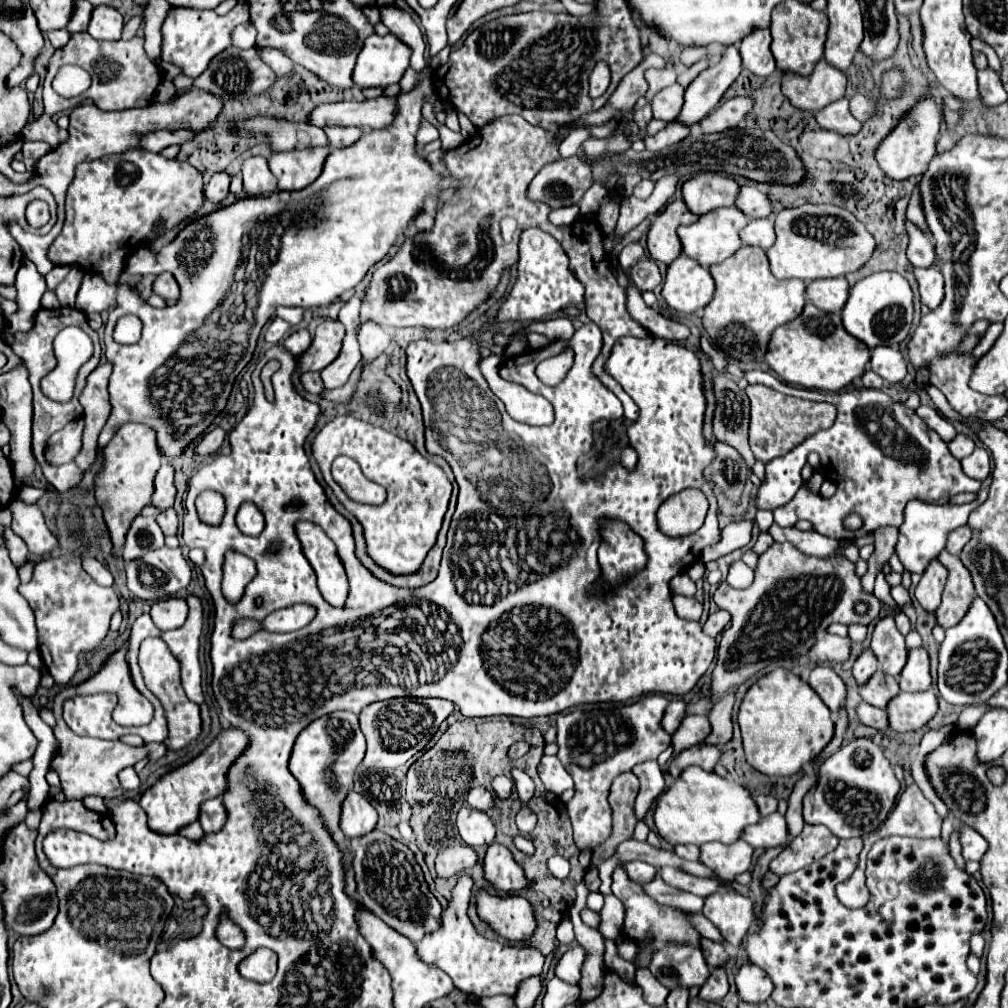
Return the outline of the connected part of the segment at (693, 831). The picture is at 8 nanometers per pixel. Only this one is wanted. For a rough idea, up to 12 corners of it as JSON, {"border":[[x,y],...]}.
{"border":[[687,767],[655,805],[671,845],[735,843],[759,821],[735,781]]}

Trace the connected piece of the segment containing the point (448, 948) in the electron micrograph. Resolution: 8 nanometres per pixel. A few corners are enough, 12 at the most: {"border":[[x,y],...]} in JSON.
{"border":[[463,875],[421,959],[455,987],[513,997],[541,973],[535,947],[481,937],[467,917]]}

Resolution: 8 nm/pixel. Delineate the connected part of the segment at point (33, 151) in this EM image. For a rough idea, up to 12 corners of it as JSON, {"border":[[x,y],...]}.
{"border":[[27,141],[23,157],[41,159],[51,147],[43,141]]}

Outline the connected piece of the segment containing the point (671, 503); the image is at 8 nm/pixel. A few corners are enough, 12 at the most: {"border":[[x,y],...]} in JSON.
{"border":[[683,489],[657,511],[671,537],[695,533],[707,515],[707,497]]}

